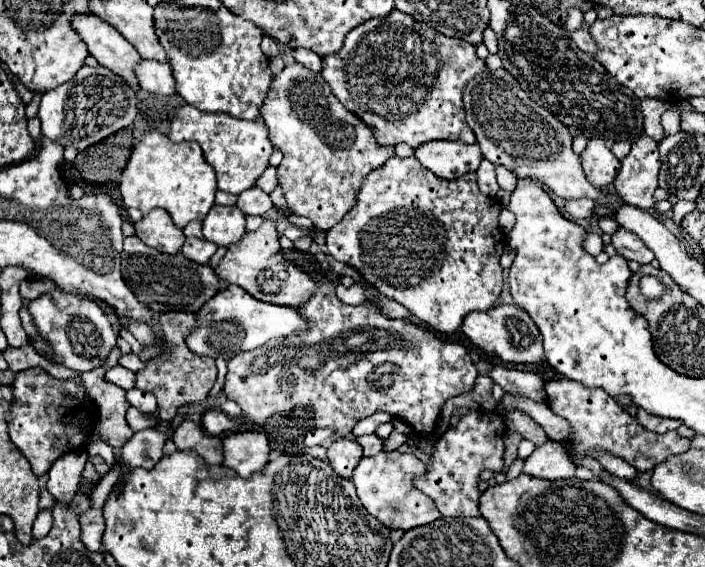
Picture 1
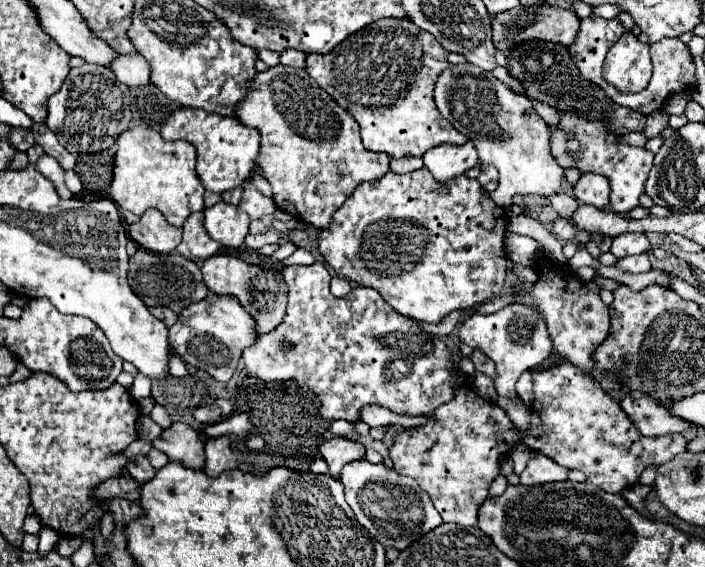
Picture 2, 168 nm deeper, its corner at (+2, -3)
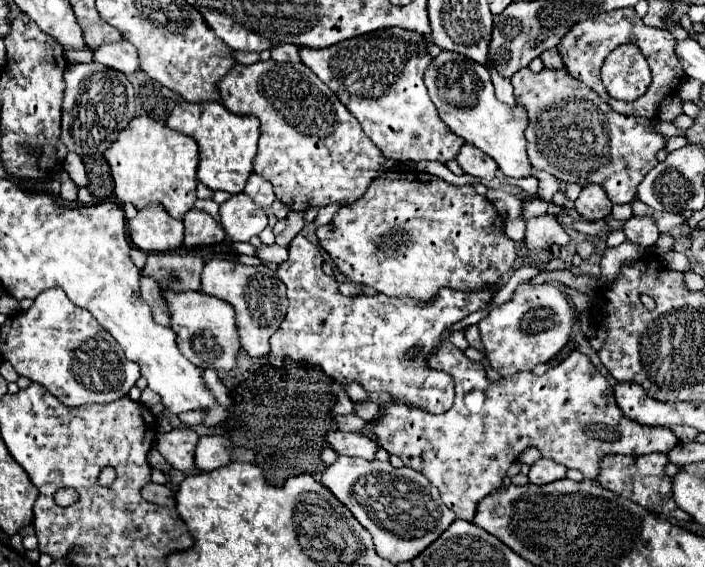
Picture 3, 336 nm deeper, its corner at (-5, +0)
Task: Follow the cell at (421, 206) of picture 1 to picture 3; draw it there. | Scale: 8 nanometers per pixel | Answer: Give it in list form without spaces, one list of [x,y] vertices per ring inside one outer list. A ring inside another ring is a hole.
[[[389,170],[385,172],[381,178],[375,178],[369,186],[369,190],[365,192],[365,196],[361,196],[357,202],[353,204],[347,204],[347,206],[341,206],[339,212],[333,216],[333,220],[321,228],[317,228],[317,238],[319,238],[319,244],[323,246],[323,250],[331,256],[333,264],[339,268],[339,272],[343,276],[347,276],[351,282],[357,282],[357,284],[363,284],[363,286],[371,286],[375,288],[377,292],[385,294],[385,296],[393,296],[393,298],[409,298],[409,300],[415,300],[415,302],[421,302],[421,304],[429,304],[437,298],[439,290],[441,288],[451,288],[451,290],[461,290],[461,292],[473,292],[473,290],[485,290],[485,288],[493,288],[497,286],[503,276],[513,268],[513,262],[517,258],[517,252],[515,252],[515,242],[505,234],[505,228],[503,228],[503,222],[505,218],[501,218],[499,210],[481,194],[475,192],[475,188],[471,184],[465,184],[465,186],[455,186],[455,184],[449,184],[433,174],[425,174],[425,172],[413,172],[413,170]]]

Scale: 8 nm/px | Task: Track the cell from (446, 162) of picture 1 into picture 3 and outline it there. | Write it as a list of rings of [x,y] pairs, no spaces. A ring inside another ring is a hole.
[[[465,144],[459,152],[459,156],[455,158],[459,162],[459,166],[471,174],[471,176],[477,176],[481,180],[491,180],[495,178],[495,170],[497,170],[497,164],[493,162],[493,158],[489,158],[485,152],[477,150],[477,146],[469,146]]]

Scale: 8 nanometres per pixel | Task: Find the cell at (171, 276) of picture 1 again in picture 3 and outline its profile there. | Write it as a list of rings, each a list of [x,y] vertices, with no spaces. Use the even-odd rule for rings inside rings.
[[[167,252],[167,254],[149,254],[143,266],[143,276],[153,278],[161,290],[199,292],[201,270],[203,260],[199,256],[181,256]]]

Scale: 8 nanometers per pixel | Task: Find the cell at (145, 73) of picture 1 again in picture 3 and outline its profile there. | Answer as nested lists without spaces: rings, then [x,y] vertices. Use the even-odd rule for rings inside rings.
[[[121,40],[117,44],[103,44],[93,54],[95,54],[95,62],[101,62],[103,66],[115,68],[127,76],[135,74],[139,70],[137,48],[127,40]]]

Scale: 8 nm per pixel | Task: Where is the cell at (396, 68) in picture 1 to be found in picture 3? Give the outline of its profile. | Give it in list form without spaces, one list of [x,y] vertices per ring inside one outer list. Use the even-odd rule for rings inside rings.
[[[385,28],[343,40],[325,50],[301,48],[301,62],[333,88],[385,158],[395,162],[447,162],[453,160],[465,144],[463,138],[457,138],[445,122],[441,122],[423,84],[425,70],[433,62],[423,34],[405,28]]]

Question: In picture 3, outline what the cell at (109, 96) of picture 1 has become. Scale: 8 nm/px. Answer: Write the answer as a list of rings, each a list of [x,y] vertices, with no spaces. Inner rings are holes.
[[[71,64],[65,70],[65,98],[61,120],[61,142],[79,156],[103,154],[117,134],[135,118],[135,94],[133,86],[123,72],[91,64]]]

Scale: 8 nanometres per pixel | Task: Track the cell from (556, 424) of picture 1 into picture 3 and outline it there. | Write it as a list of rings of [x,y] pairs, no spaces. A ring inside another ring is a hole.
[[[529,282],[519,284],[509,302],[491,310],[477,324],[491,368],[507,378],[523,370],[533,370],[533,366],[541,362],[549,362],[567,344],[575,322],[573,316],[573,308],[569,306],[565,294],[555,286],[531,286]]]

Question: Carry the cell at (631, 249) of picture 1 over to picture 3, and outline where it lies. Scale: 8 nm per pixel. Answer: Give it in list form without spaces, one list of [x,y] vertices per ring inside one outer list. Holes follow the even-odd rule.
[[[631,216],[627,222],[625,222],[625,236],[631,244],[637,244],[641,248],[647,248],[647,246],[655,246],[657,238],[659,238],[659,230],[655,226],[655,222],[651,218],[637,218],[637,216]]]

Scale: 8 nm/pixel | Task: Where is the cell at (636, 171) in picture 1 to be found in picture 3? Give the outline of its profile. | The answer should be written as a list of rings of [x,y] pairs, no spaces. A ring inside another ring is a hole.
[[[521,68],[517,74],[513,74],[511,84],[515,88],[517,104],[525,106],[529,114],[529,126],[525,130],[525,138],[529,142],[527,154],[537,170],[545,170],[563,182],[581,182],[583,186],[591,182],[601,184],[613,204],[633,202],[639,182],[653,166],[657,166],[655,154],[665,146],[665,138],[653,130],[647,118],[615,112],[607,102],[597,98],[597,94],[589,90],[583,82],[567,74],[567,70],[543,68],[539,74],[533,74],[529,68]]]

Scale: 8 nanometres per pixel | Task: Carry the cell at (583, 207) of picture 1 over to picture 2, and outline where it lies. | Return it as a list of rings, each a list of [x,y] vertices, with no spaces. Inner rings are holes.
[[[554,193],[548,197],[550,205],[556,209],[556,213],[564,219],[570,219],[570,215],[574,213],[574,209],[578,207],[578,201],[574,201],[574,197],[566,195],[566,193]]]

